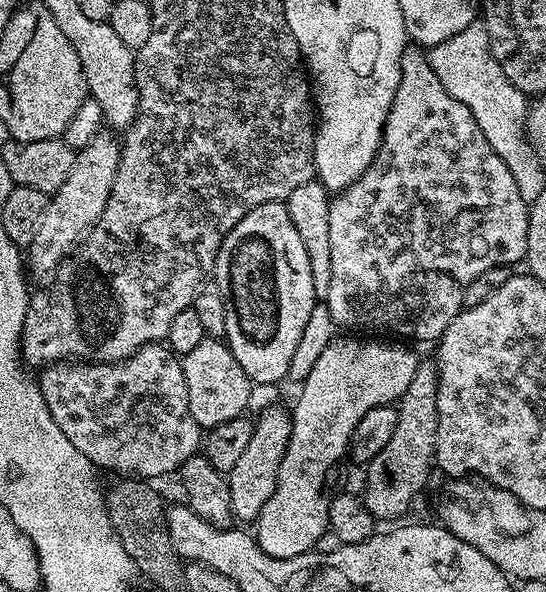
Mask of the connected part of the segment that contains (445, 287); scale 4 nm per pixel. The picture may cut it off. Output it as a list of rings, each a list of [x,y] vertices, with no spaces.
[[[406,44],[401,56],[401,78],[395,91],[395,99],[389,108],[389,114],[383,127],[381,142],[377,148],[375,159],[355,183],[340,190],[329,203],[329,237],[331,239],[331,287],[323,298],[323,305],[329,308],[329,317],[345,331],[361,331],[357,329],[374,329],[377,335],[392,335],[397,339],[436,342],[443,335],[445,328],[461,312],[465,303],[465,288],[472,283],[487,267],[508,265],[516,267],[525,261],[527,251],[527,231],[529,230],[529,205],[519,195],[519,187],[515,183],[515,175],[495,155],[491,143],[487,143],[487,135],[479,131],[479,123],[475,123],[475,115],[459,103],[451,95],[447,95],[447,87],[439,83],[439,75],[431,67],[426,50],[416,44]]]

